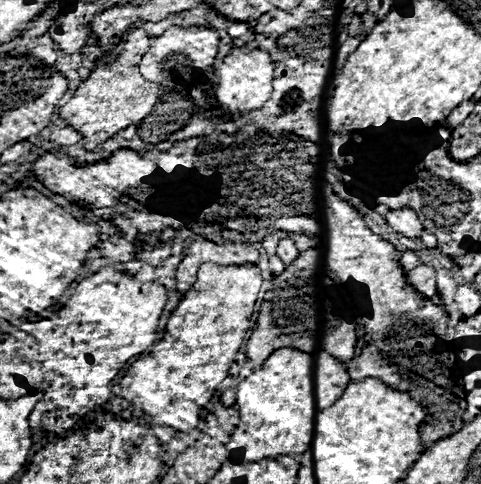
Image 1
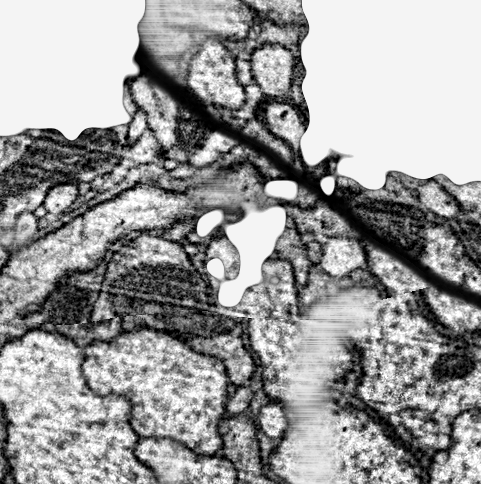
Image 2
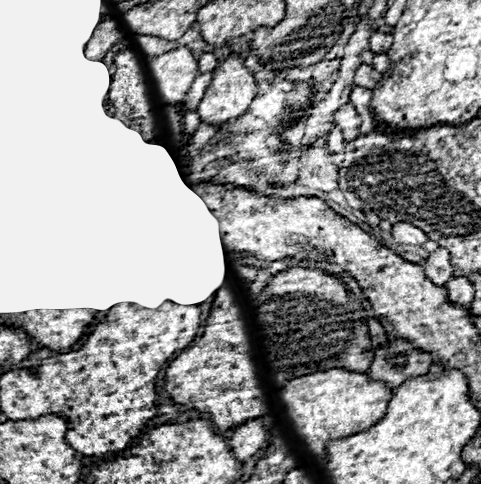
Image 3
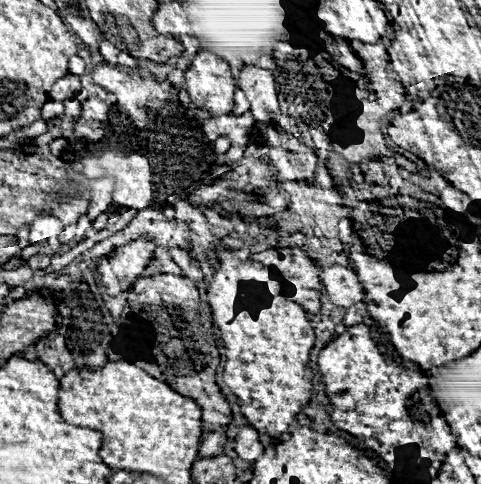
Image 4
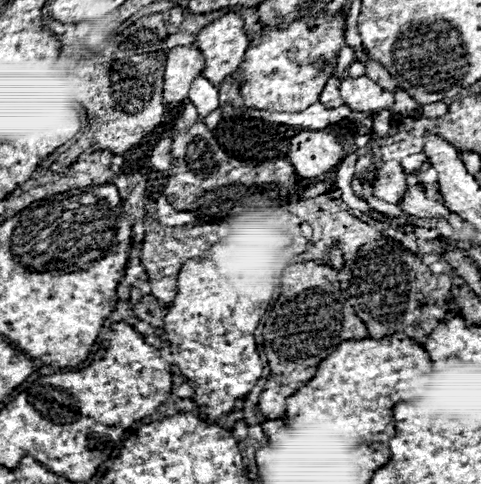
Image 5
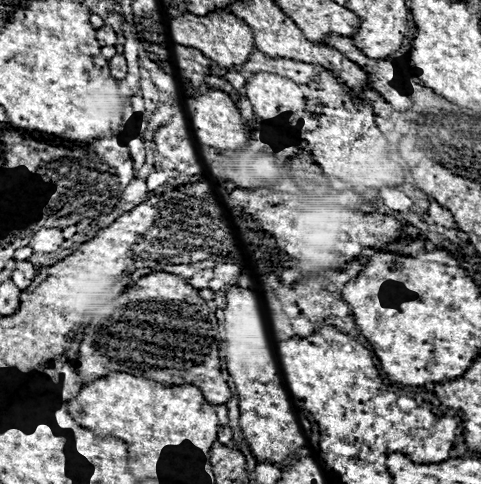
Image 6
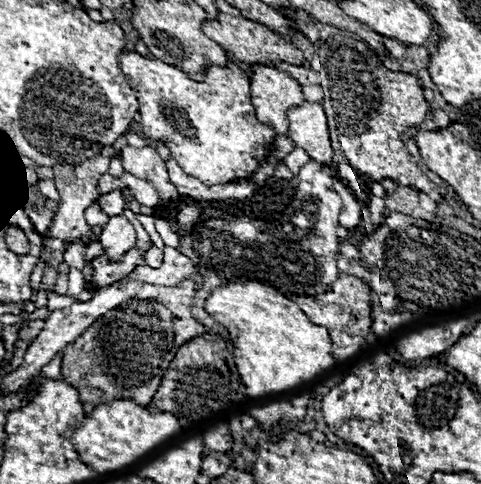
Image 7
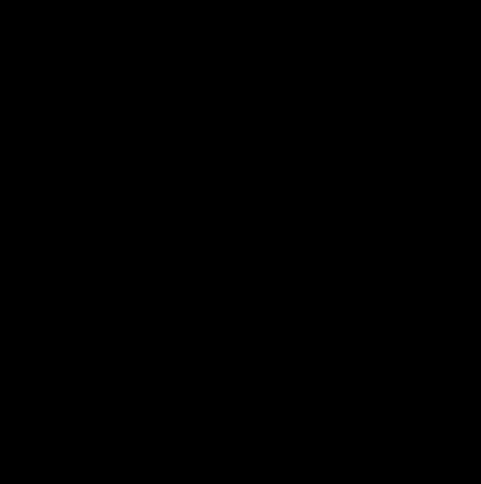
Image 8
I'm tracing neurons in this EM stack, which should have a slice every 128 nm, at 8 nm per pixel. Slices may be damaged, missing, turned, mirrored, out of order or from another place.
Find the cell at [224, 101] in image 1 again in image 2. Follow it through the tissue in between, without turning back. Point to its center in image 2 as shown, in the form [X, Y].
[212, 80]

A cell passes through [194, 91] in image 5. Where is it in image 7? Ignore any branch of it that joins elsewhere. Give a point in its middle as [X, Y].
[296, 159]

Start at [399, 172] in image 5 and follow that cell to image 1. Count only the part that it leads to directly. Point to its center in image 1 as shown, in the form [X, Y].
[402, 221]

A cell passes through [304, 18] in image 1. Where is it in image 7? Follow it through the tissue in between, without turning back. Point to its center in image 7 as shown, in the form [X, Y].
[171, 28]

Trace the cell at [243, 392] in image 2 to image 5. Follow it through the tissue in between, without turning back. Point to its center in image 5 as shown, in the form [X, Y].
[277, 432]

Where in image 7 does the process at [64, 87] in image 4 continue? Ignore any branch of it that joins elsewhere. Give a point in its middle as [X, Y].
[78, 185]

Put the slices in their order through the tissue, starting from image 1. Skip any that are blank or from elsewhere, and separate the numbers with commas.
1, 6, 3, 2, 4, 5, 7

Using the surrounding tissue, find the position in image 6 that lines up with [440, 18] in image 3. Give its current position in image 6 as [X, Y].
[57, 21]

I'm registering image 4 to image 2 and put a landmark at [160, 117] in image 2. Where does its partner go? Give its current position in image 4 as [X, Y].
[126, 168]

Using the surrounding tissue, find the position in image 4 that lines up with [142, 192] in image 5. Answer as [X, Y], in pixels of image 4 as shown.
[332, 200]

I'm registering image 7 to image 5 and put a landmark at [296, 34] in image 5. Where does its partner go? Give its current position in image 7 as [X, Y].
[196, 94]

